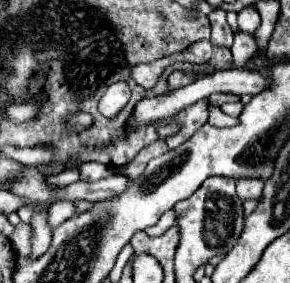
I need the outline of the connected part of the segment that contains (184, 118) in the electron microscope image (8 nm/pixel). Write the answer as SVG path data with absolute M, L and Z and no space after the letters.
M200 99L198 103L182 109L178 115L174 115L182 125L180 133L176 133L174 137L166 137L166 143L170 149L176 149L178 145L182 145L186 139L192 137L192 133L202 127L208 121L208 99Z

